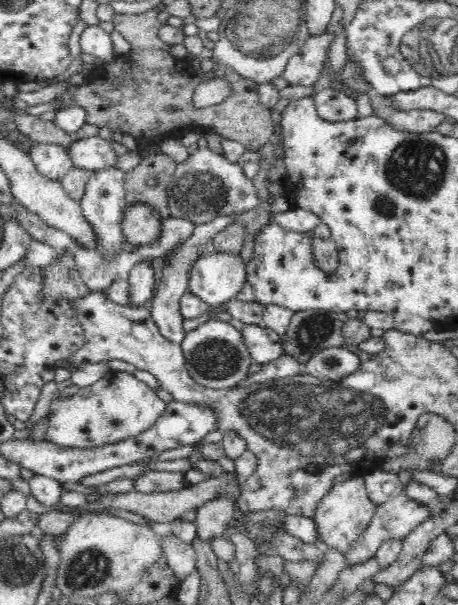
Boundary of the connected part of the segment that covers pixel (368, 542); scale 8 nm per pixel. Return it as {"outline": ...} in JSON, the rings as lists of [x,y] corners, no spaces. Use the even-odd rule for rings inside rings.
{"outline":[[[401,493],[396,499],[376,507],[374,517],[371,519],[365,533],[351,545],[351,549],[345,553],[347,565],[359,564],[367,559],[376,556],[379,546],[388,539],[397,539],[407,537],[419,524],[431,518],[432,514],[427,505],[418,503],[415,499],[410,499],[407,495]]]}

